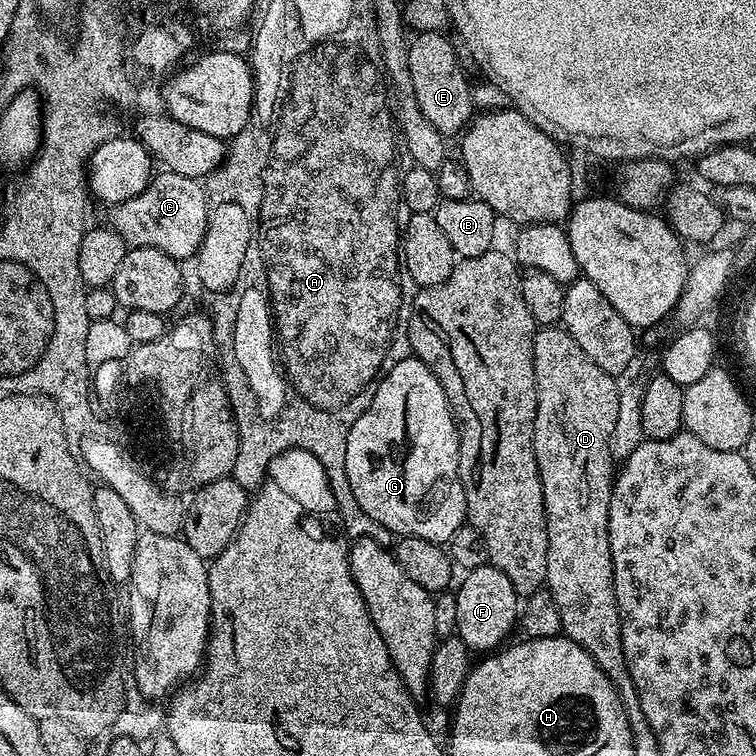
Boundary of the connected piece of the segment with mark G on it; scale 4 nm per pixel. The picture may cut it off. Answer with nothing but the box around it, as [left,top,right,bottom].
[346,358,468,546]

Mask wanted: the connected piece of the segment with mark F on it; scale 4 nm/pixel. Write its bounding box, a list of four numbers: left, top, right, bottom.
[455,564,518,654]

